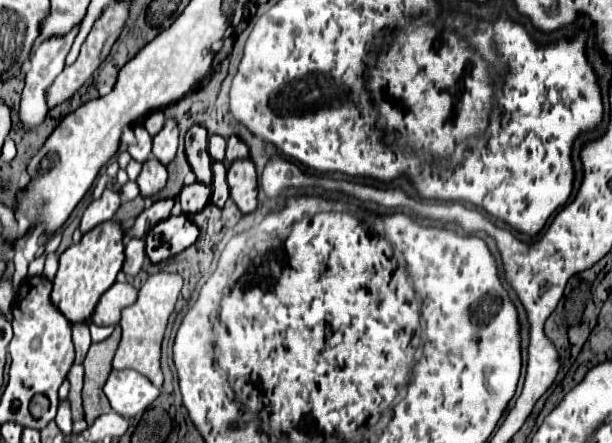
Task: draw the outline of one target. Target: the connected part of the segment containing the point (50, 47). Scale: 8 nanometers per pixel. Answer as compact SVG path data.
M79 24L75 26L75 30L69 30L69 34L65 34L65 38L49 38L49 42L41 42L41 46L31 56L29 68L27 68L27 78L25 78L25 88L23 88L21 104L19 104L19 118L21 118L21 124L23 124L25 130L33 130L39 124L43 124L43 120L47 116L45 90L63 72L63 68L65 68L65 56L69 54L77 32L79 32Z

